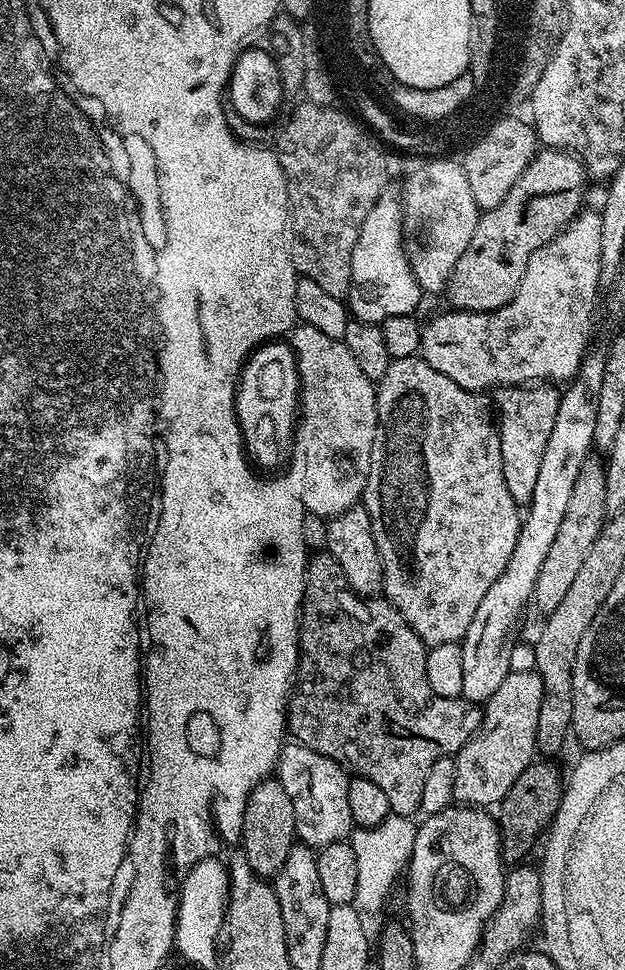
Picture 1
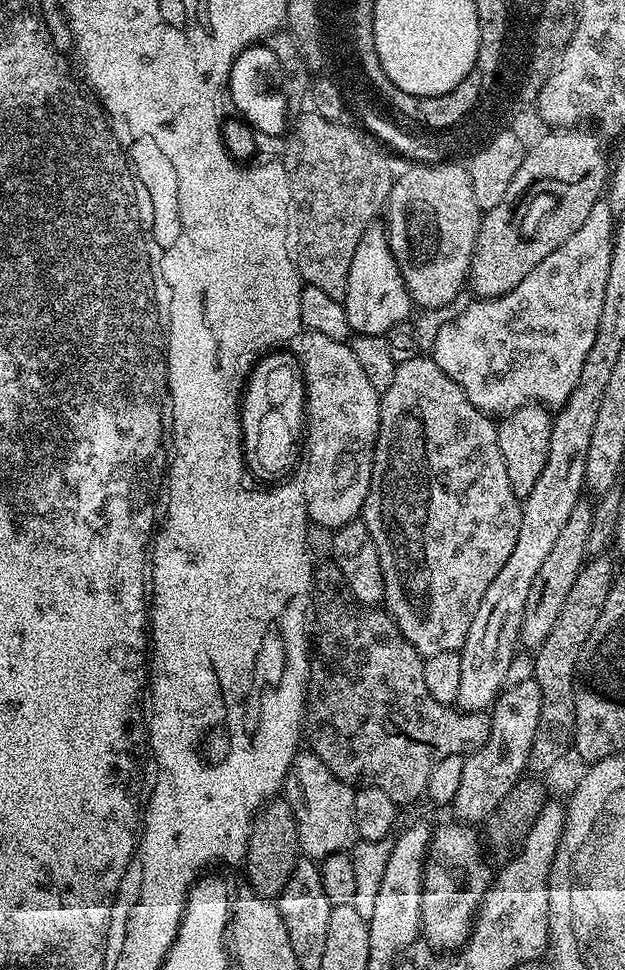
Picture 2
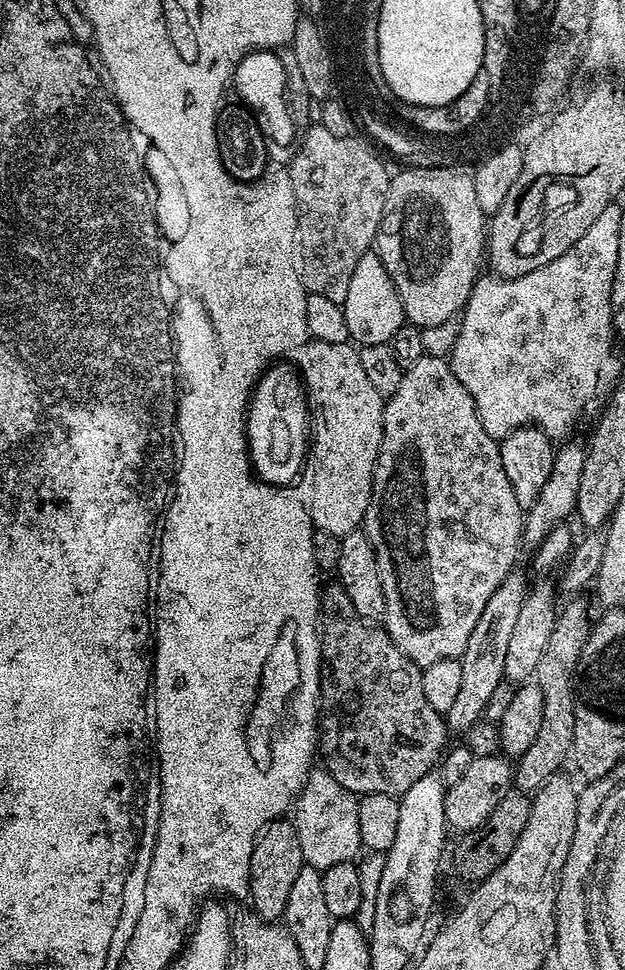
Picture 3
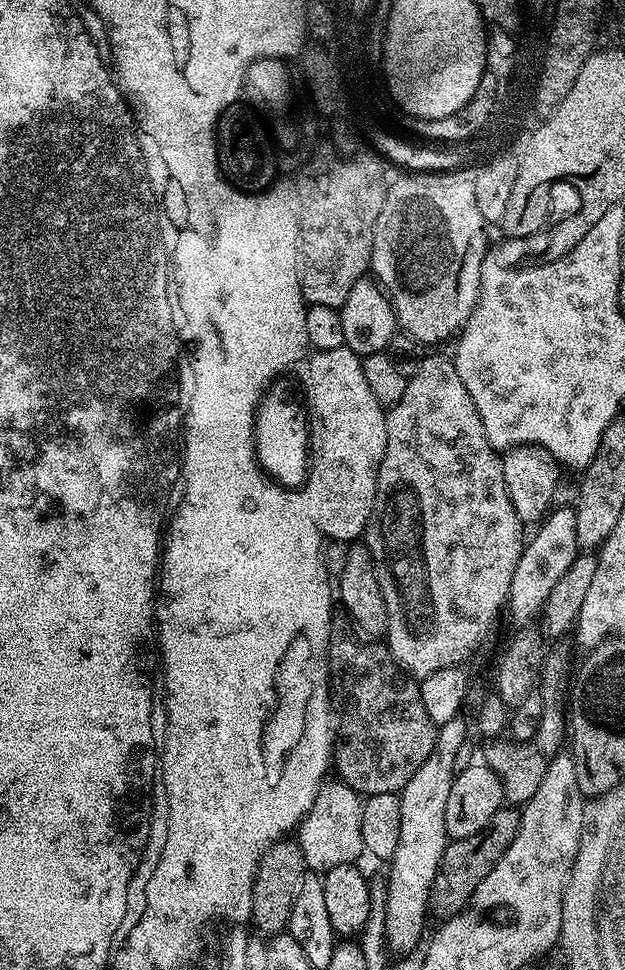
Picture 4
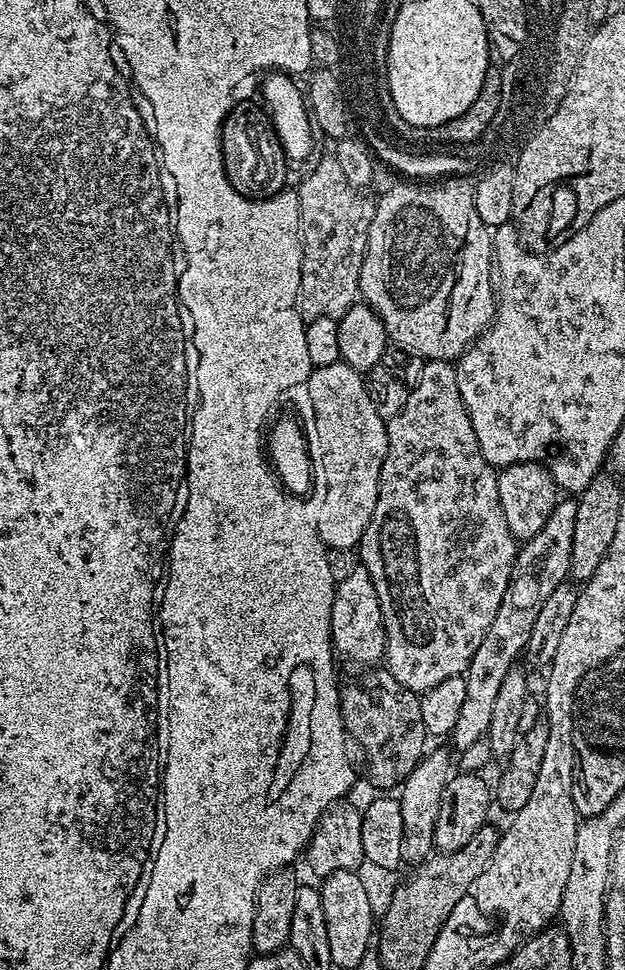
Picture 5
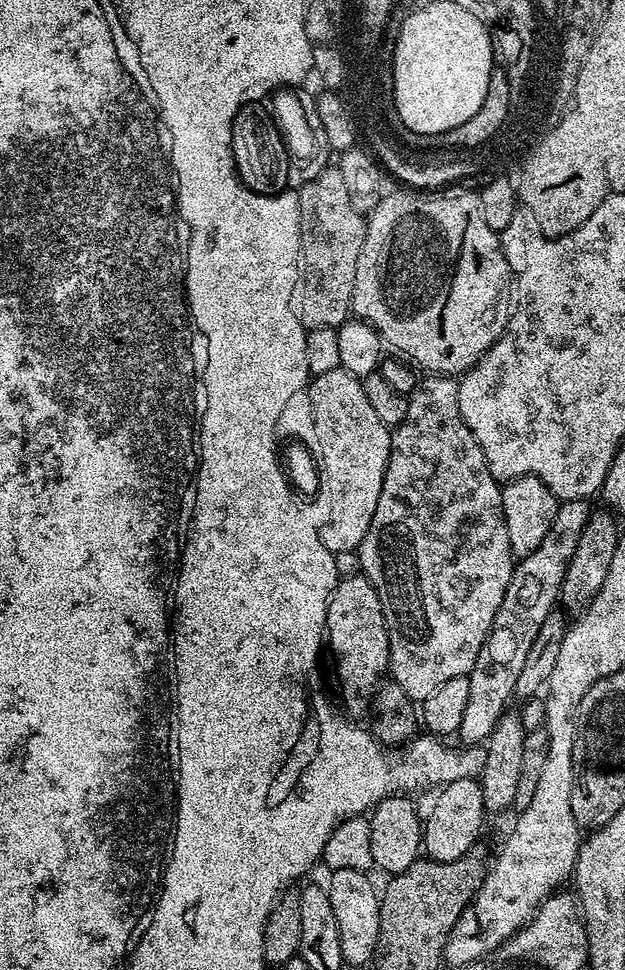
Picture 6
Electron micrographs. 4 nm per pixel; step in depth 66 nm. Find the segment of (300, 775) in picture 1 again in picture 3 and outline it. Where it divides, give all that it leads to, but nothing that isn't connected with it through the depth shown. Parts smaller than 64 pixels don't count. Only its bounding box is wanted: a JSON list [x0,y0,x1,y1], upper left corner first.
[294,770,361,870]

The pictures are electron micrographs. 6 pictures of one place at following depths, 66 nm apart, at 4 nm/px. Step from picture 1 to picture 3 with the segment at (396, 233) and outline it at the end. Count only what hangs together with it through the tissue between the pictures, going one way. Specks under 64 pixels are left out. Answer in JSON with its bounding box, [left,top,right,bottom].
[342,250,406,346]

